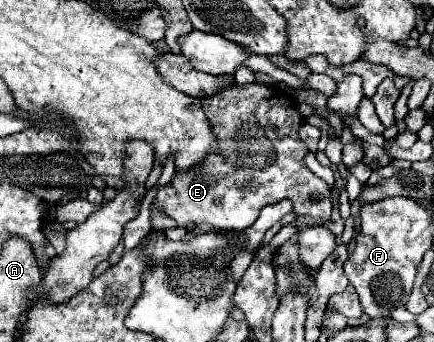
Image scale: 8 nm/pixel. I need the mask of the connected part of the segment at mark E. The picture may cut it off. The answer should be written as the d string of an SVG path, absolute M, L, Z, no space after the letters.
M236 83L224 89L222 93L202 99L202 107L218 139L216 151L208 153L208 157L200 163L200 167L194 167L192 171L186 173L176 171L168 185L160 185L156 189L154 197L156 207L164 211L168 217L172 217L176 221L176 227L190 231L202 225L210 225L220 231L230 231L230 229L244 231L258 219L262 207L278 203L282 199L290 199L294 205L294 213L298 215L320 217L326 221L330 219L332 213L330 187L326 185L324 179L316 177L304 165L304 155L308 153L308 149L298 137L298 129L302 127L304 119L298 115L288 93L280 91L278 87L268 87L260 83L246 83L246 85Z

